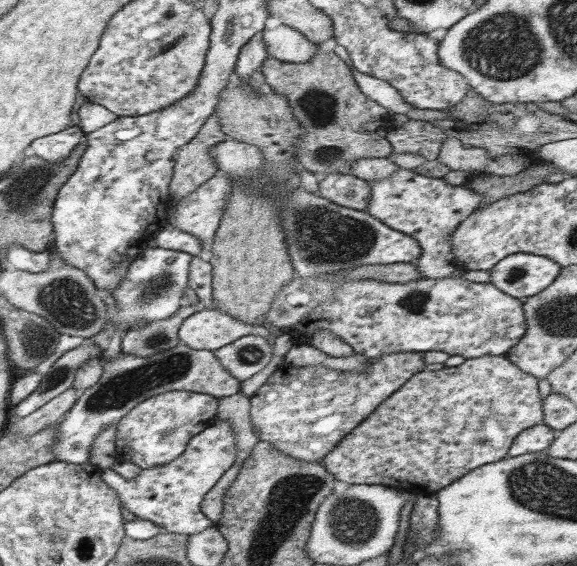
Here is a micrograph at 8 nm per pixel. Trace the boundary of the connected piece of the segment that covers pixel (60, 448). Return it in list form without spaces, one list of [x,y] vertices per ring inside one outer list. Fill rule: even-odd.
[[[181,343],[147,357],[122,352],[105,365],[98,384],[83,392],[71,412],[60,422],[56,443],[52,447],[58,461],[90,464],[90,452],[96,438],[112,424],[117,426],[138,404],[153,396],[170,390],[184,390],[221,399],[238,393],[240,388],[240,381],[224,370],[213,351],[194,350]]]

